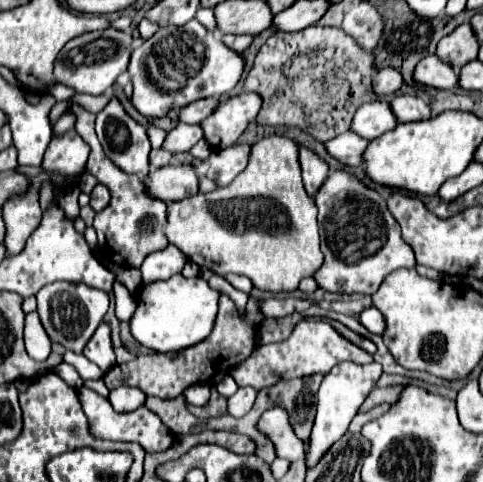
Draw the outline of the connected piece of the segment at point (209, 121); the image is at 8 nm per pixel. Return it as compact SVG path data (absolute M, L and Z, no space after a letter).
M252 92L226 98L206 120L202 120L200 128L204 130L204 140L212 148L232 146L246 126L256 118L260 104L260 96Z

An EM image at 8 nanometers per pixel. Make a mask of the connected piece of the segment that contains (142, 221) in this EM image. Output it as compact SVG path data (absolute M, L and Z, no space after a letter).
M72 104L70 110L76 114L74 130L92 148L86 170L92 176L96 176L98 182L106 184L110 188L110 194L112 194L110 204L94 216L94 228L96 228L96 234L98 234L98 248L116 266L140 268L148 254L152 254L156 250L164 250L168 246L168 240L166 240L166 234L164 234L168 208L162 200L154 200L154 198L146 196L144 184L138 176L122 172L114 162L110 162L106 158L106 154L104 154L104 150L102 150L102 146L96 138L96 132L94 132L94 114L86 112L78 104Z

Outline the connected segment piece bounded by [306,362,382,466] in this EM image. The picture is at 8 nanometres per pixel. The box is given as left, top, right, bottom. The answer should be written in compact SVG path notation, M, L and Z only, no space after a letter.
M342 362L336 364L322 380L320 390L318 390L318 412L312 428L312 442L310 442L310 452L306 456L306 466L314 466L318 458L324 456L326 448L330 448L346 430L352 418L356 416L358 408L374 388L376 380L382 374L382 366L378 362L372 364L354 364L354 362Z

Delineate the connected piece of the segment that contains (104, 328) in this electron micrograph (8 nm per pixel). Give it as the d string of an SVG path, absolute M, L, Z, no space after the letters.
M102 322L94 336L90 338L90 344L84 348L84 356L94 362L102 372L108 372L116 364L116 356L112 350L112 338L110 338L110 324Z

